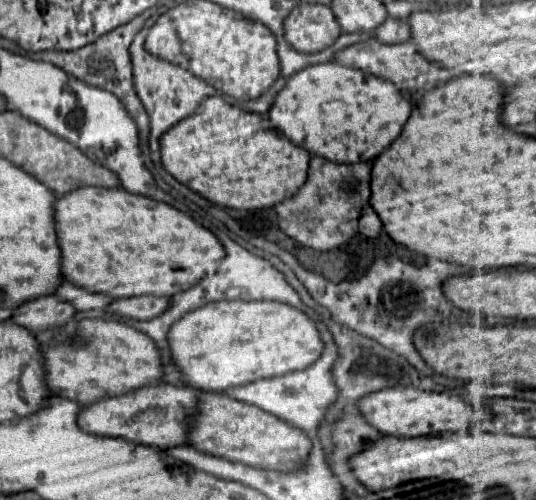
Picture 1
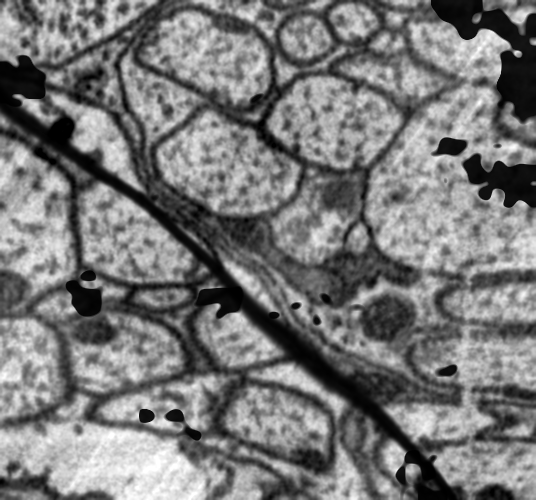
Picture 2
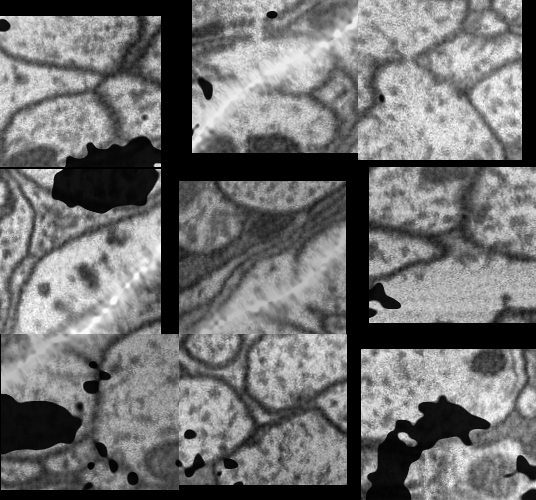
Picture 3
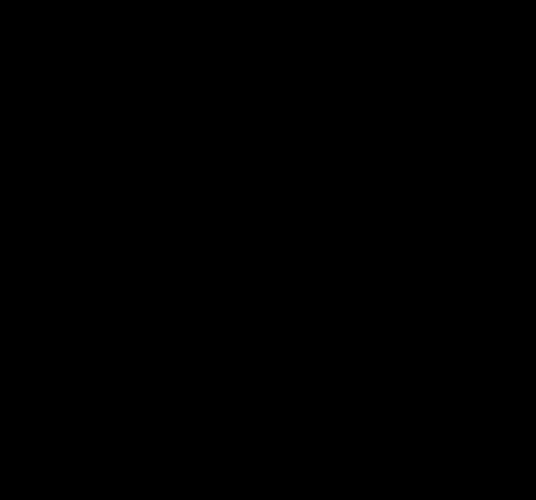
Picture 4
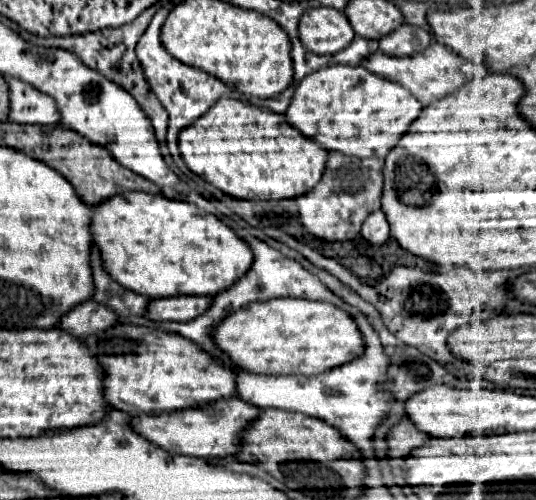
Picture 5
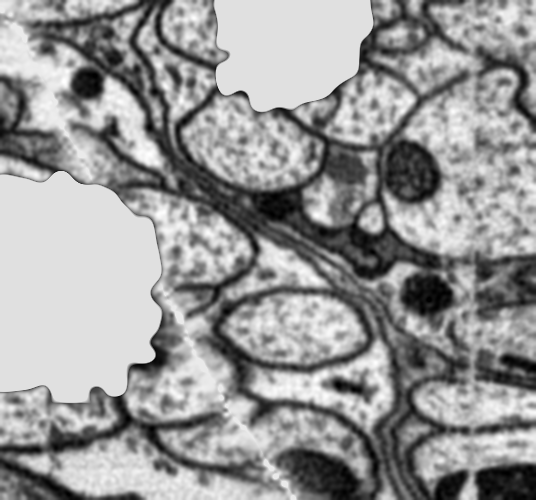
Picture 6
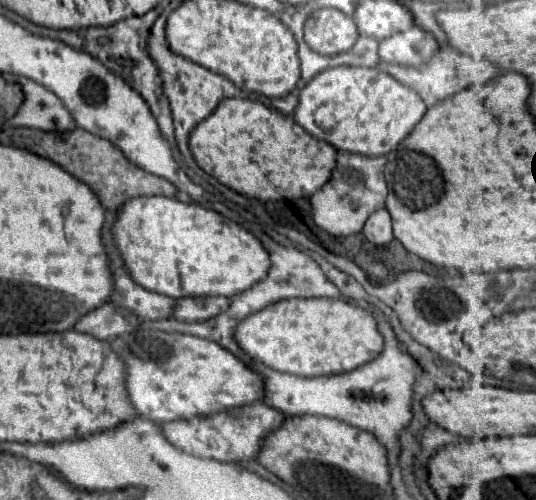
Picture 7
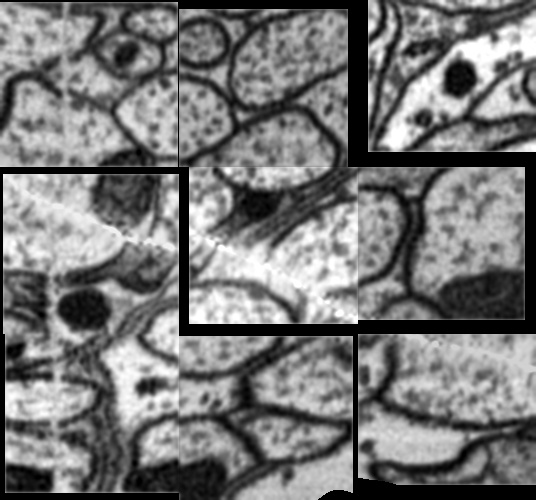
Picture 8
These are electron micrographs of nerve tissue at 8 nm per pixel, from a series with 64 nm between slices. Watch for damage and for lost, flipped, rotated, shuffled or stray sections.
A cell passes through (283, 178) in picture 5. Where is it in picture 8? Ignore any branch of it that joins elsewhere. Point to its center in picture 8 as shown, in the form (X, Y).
(273, 161)

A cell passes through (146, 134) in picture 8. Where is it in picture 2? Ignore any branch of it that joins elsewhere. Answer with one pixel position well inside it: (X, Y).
(327, 121)

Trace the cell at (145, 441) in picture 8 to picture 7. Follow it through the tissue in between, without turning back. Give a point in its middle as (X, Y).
(339, 469)

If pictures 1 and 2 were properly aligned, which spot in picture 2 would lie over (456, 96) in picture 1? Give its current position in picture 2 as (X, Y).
(448, 104)

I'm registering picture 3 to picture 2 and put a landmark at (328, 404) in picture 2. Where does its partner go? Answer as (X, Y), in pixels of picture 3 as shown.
(21, 110)

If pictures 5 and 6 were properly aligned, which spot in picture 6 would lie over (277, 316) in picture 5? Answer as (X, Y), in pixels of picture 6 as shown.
(272, 308)

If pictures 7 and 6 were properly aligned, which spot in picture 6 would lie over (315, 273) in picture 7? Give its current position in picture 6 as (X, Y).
(310, 265)

